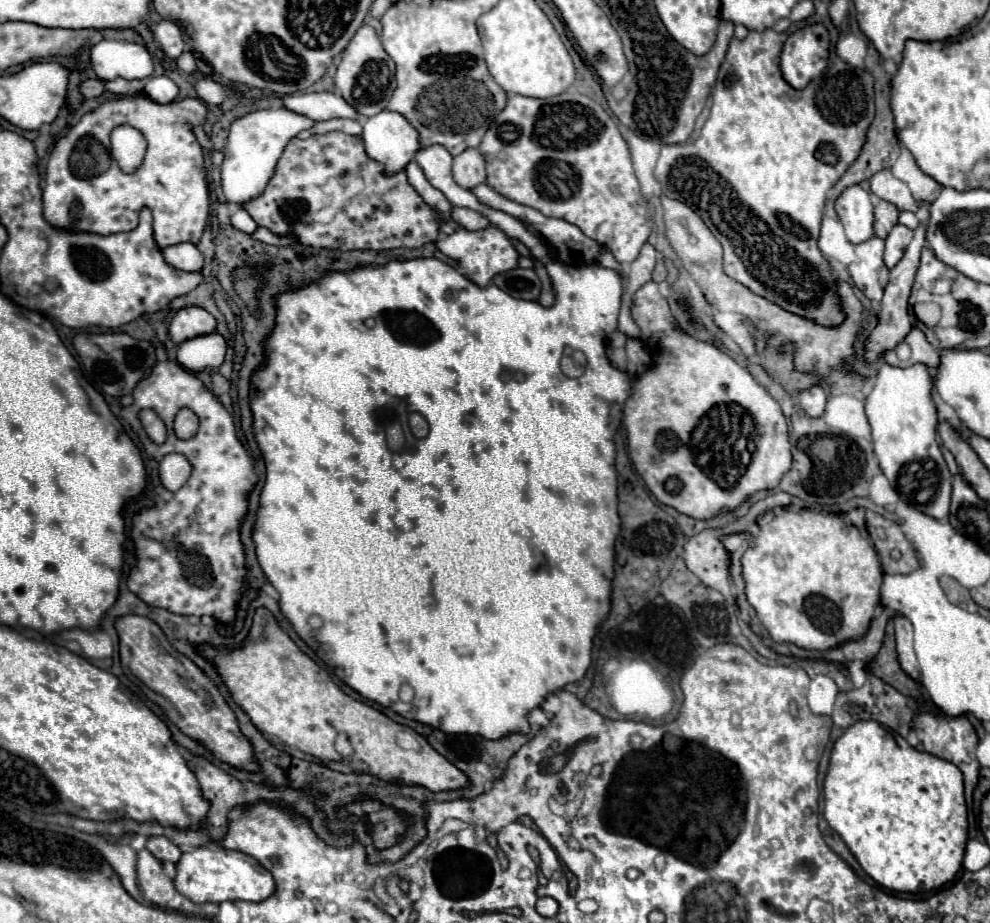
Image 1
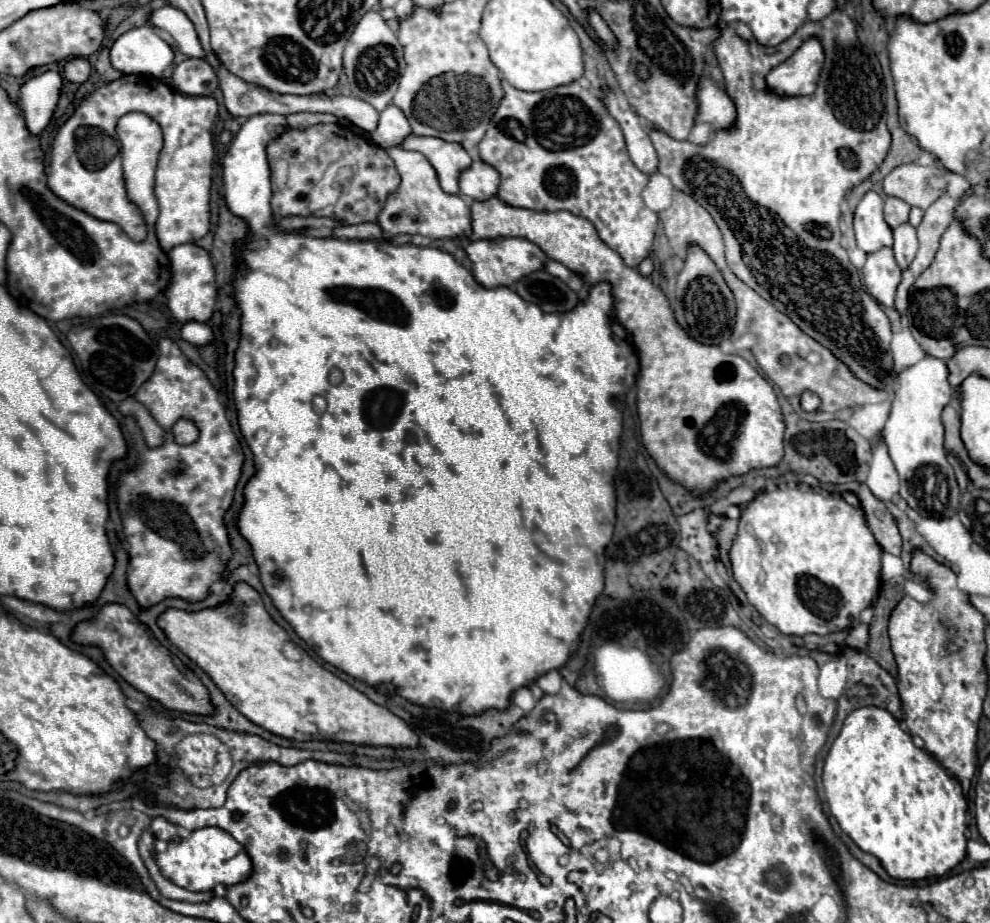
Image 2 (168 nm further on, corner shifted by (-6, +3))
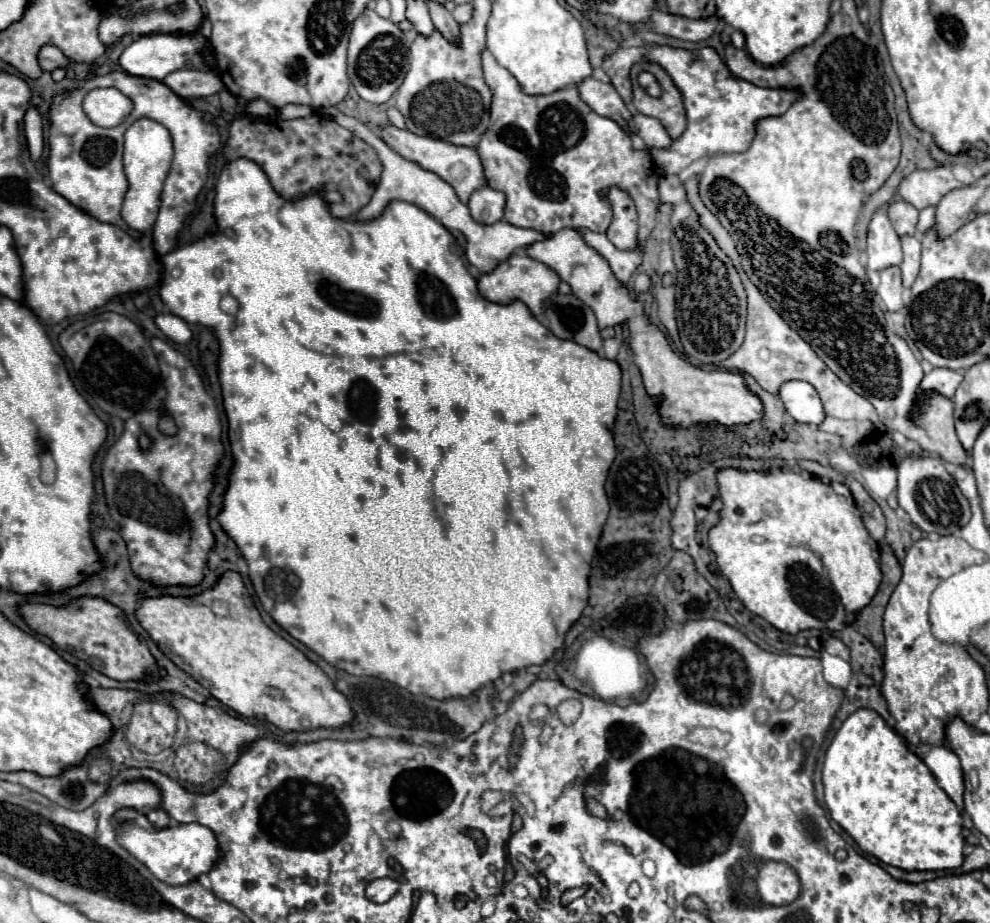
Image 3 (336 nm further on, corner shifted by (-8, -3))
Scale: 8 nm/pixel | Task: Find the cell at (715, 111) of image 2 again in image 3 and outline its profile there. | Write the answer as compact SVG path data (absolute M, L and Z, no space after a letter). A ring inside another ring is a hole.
M641 45L641 47L619 47L607 59L603 59L603 65L601 65L611 79L611 85L617 89L617 93L625 101L625 105L631 105L631 101L627 101L627 93L631 93L629 71L639 61L659 63L669 73L675 87L681 91L683 105L687 111L685 133L677 137L669 147L651 151L655 165L663 169L665 173L679 173L691 161L705 155L747 151L755 137L755 123L765 117L783 115L791 107L791 103L799 97L797 91L763 89L735 77L713 47L687 51L687 49L677 49L671 45L657 45L657 47Z

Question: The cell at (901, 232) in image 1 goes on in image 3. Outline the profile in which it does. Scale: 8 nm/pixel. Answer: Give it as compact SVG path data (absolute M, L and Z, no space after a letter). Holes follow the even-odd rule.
M903 237L903 263L901 263L901 273L903 273L903 285L909 289L919 275L919 265L921 265L921 241L917 237Z

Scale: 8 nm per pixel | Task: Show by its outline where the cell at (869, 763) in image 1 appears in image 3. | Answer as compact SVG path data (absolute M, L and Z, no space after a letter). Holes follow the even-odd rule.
M857 709L843 721L825 753L823 787L831 819L851 835L863 853L871 853L879 861L905 871L943 871L961 867L965 845L961 835L961 813L937 785L935 777L931 777L927 765L907 749L907 743L875 711Z

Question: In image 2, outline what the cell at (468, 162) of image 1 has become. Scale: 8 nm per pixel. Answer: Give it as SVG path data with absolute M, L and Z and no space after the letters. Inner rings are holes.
M473 159L471 167L467 167L459 179L461 195L471 197L471 199L479 199L479 201L497 195L497 187L499 187L497 169L487 165L481 159Z

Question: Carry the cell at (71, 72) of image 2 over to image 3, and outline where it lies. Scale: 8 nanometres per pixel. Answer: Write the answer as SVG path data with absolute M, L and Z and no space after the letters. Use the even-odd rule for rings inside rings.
M43 45L43 47L39 49L39 53L37 53L37 63L39 63L39 67L41 67L43 71L53 71L53 69L57 69L57 67L67 67L67 65L69 65L67 59L63 57L63 53L61 53L57 47L53 47L53 45Z

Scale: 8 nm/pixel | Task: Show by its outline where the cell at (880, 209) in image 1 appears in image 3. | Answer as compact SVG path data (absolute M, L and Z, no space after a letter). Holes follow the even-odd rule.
M895 201L887 209L889 219L897 231L897 235L915 235L915 225L919 219L919 211L907 201Z

